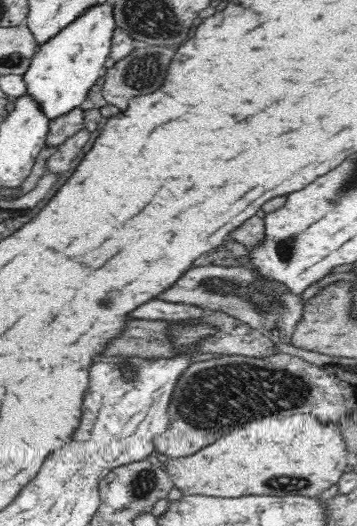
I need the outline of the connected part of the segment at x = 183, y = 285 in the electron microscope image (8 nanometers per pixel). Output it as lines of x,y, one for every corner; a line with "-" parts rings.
245,266
219,267
193,267
187,273
183,273
177,283
173,283
167,291
159,293
157,299
169,301
169,303
191,303
209,312
225,312
238,320
249,323
253,329
259,330
272,342
281,341
289,344
291,331
295,329
295,323
301,319
301,304
299,295
293,295
289,290
275,282
267,282
257,278

